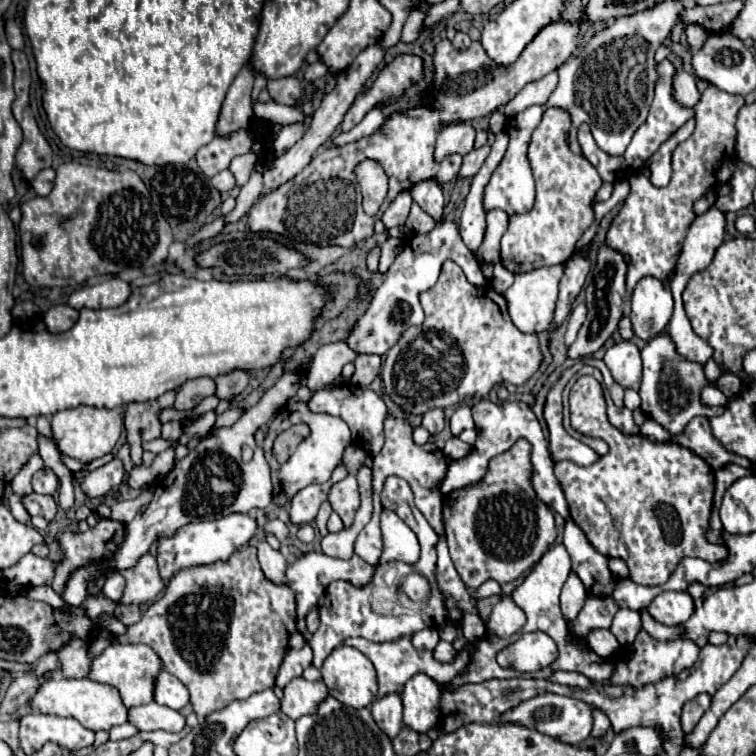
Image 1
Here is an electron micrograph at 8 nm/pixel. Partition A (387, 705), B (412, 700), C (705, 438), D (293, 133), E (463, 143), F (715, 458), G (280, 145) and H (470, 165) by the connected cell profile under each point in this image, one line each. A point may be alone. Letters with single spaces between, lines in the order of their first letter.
A
B
C F
D G
E
H

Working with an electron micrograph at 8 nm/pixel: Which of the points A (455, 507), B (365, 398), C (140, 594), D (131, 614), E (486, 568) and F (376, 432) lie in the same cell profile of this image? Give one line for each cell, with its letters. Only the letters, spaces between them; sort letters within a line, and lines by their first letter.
A E
B F
C
D

